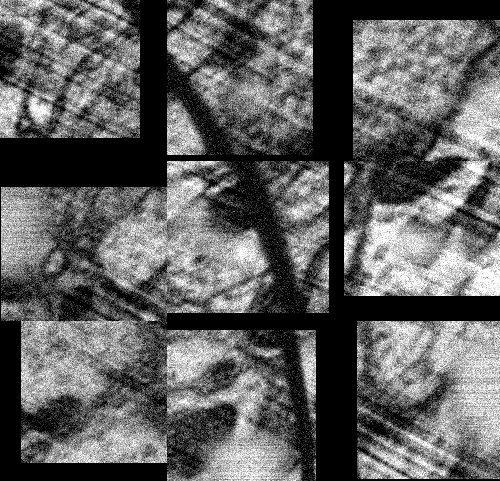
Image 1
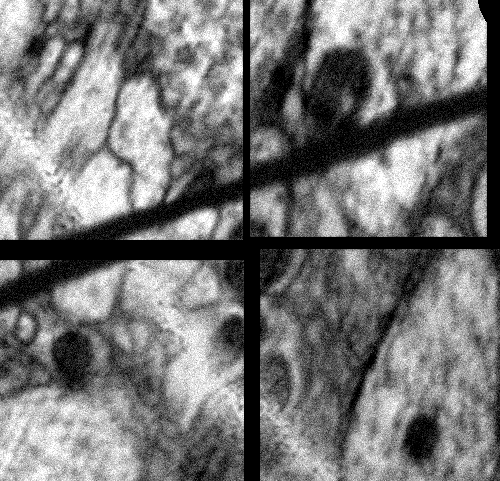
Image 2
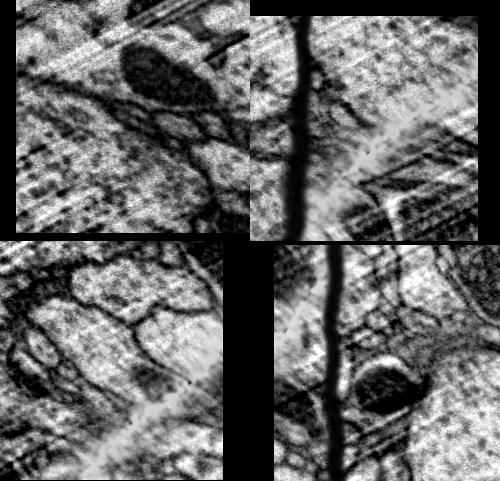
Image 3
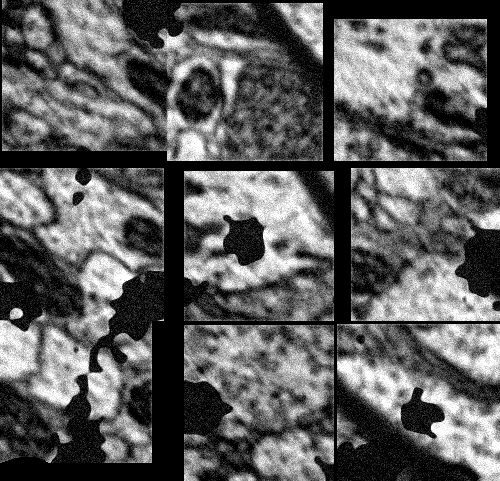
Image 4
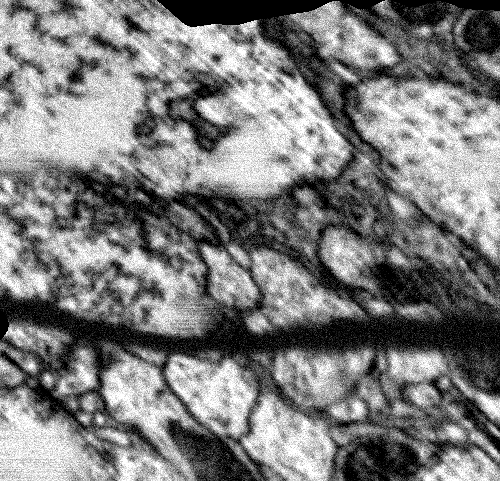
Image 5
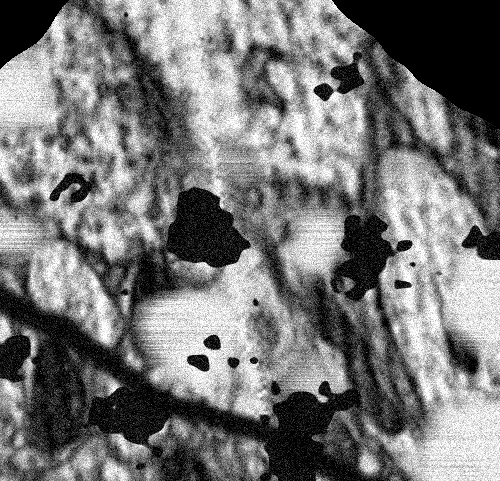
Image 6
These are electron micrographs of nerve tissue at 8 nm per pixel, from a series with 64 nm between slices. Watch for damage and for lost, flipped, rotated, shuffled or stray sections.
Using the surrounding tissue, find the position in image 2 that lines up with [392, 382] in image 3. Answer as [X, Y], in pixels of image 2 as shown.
[84, 364]

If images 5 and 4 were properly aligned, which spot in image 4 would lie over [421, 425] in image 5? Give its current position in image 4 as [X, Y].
[408, 240]

